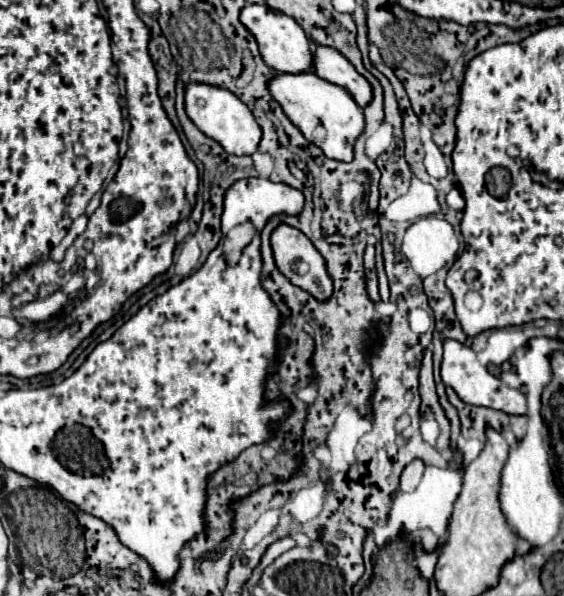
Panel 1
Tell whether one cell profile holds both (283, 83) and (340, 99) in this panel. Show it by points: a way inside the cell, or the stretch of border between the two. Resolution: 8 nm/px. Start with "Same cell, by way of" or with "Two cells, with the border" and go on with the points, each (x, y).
Same cell, by way of (312, 95)

